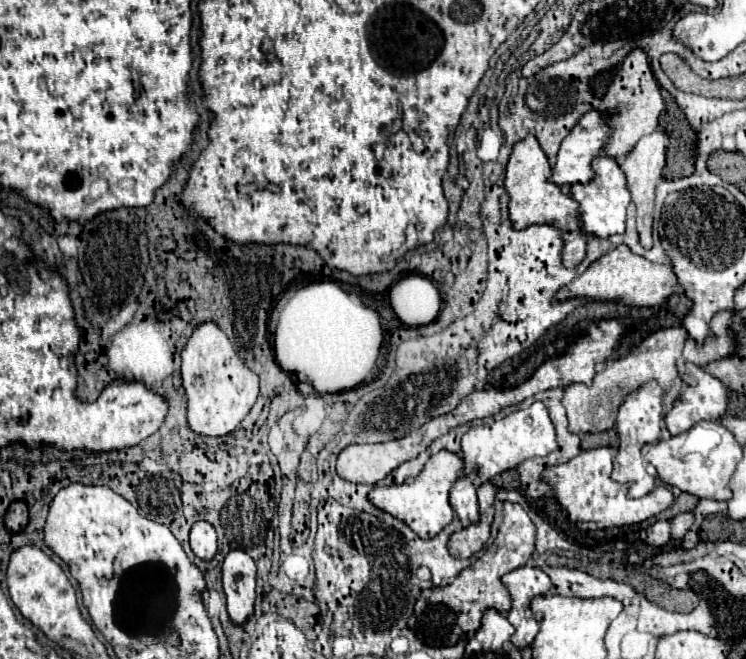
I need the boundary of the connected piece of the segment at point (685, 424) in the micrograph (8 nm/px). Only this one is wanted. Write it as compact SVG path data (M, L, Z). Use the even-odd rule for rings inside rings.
M686 362L686 368L688 368L688 372L690 372L692 376L696 376L698 384L696 384L694 388L688 386L688 388L680 394L680 398L674 402L672 410L666 414L666 426L668 426L668 430L670 430L672 436L686 432L688 428L692 428L692 426L694 426L696 422L700 422L700 420L718 422L718 420L724 416L726 406L728 406L728 388L726 388L718 378L714 378L712 374L708 374L706 370L702 370L700 366L692 364L692 362Z

